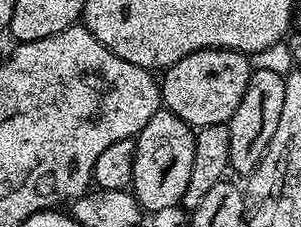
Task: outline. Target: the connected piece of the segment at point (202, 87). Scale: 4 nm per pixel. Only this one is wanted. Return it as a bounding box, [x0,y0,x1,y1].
[160,49,251,128]

